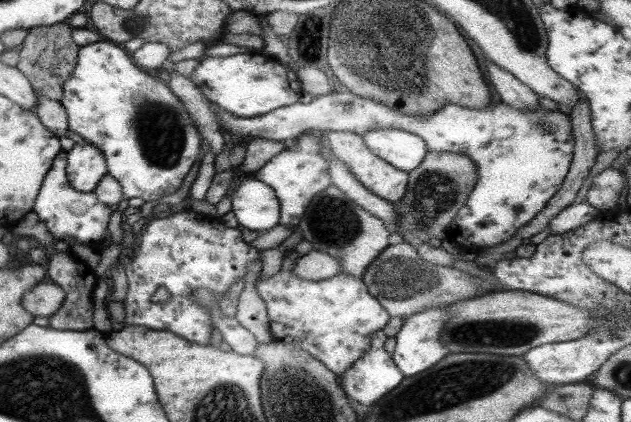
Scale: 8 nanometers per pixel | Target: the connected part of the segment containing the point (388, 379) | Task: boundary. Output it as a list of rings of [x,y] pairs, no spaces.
[[[377,330],[371,333],[369,340],[371,340],[369,341],[369,349],[365,354],[347,367],[341,376],[337,376],[345,396],[359,402],[359,404],[365,404],[365,406],[371,406],[375,400],[379,400],[383,394],[393,390],[403,380],[401,371],[393,363],[392,356],[385,352],[384,342],[387,340],[387,336],[383,334],[383,331]]]

